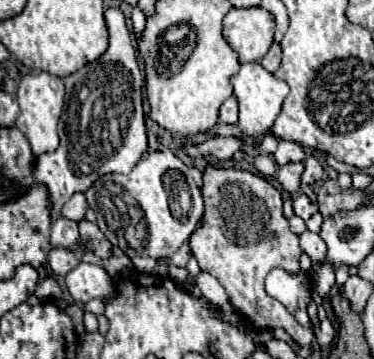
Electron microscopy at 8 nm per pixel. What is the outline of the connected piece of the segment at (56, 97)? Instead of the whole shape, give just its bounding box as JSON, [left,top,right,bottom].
[16,71,64,157]

